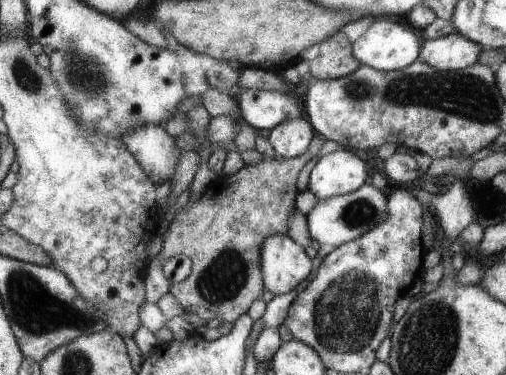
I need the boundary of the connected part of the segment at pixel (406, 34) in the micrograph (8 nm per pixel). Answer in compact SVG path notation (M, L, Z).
M376 18L362 31L360 37L351 44L352 55L359 60L360 65L365 65L376 71L389 72L405 69L412 62L416 61L419 56L418 38L414 32L406 26L400 24L400 20L386 20L386 18Z

